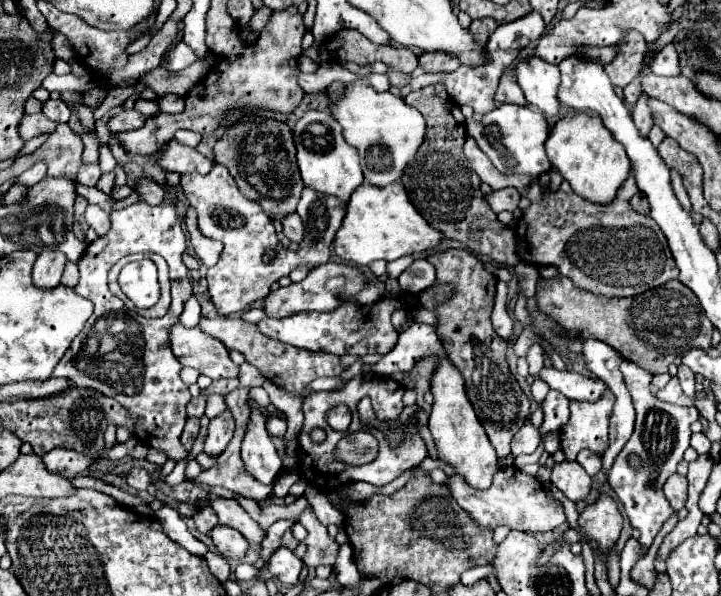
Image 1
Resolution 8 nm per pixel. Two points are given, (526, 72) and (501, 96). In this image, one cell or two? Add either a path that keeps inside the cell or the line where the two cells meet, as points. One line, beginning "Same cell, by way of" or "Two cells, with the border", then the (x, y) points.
Two cells, with the border (513, 67), (515, 79), (519, 83), (519, 86), (521, 87), (521, 90), (523, 91), (525, 98), (527, 99), (527, 105)

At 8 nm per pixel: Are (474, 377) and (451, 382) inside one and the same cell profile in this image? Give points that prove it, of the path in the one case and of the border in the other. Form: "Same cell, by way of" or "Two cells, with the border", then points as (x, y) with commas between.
Two cells, with the border (446, 355), (451, 360), (452, 365), (455, 365), (460, 370), (460, 375), (463, 375), (468, 399), (471, 401), (477, 418), (479, 418), (485, 431)

